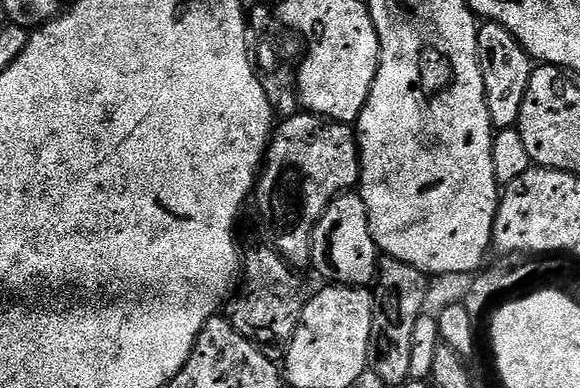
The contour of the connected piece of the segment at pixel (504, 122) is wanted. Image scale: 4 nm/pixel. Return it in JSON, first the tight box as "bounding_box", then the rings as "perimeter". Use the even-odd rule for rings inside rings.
{"bounding_box":[477,22,533,129],"perimeter":[[[484,22],[479,29],[477,45],[491,126],[495,129],[515,127],[521,113],[521,101],[525,101],[525,89],[529,89],[533,60],[517,37],[500,23]]]}

